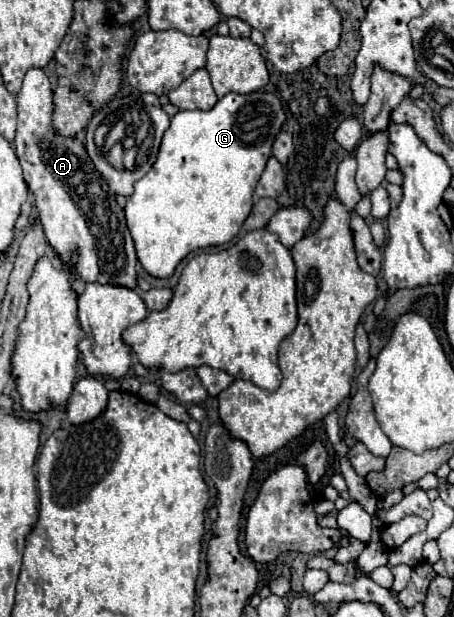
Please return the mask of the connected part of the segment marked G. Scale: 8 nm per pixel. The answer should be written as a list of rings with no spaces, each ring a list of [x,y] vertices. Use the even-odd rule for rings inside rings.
[[[255,91],[249,95],[229,93],[209,111],[179,111],[165,131],[157,161],[151,171],[135,183],[135,193],[127,197],[127,227],[135,241],[143,269],[159,279],[173,275],[175,267],[191,253],[209,245],[231,241],[253,205],[253,189],[271,155],[271,145],[285,121],[285,113],[275,95]]]

